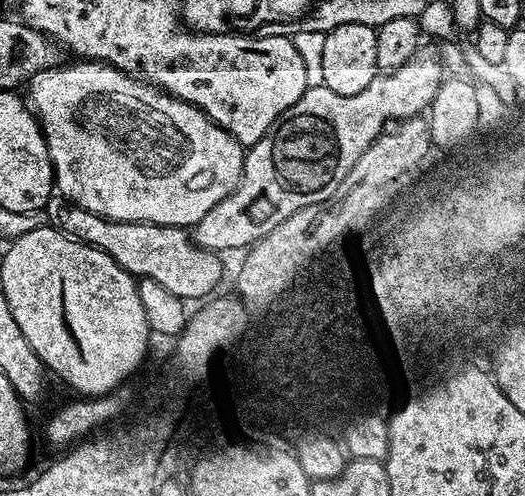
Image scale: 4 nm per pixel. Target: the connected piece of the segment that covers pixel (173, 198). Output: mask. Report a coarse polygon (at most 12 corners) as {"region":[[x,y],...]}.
{"region":[[111,64],[25,88],[58,195],[187,228],[244,145]]}

